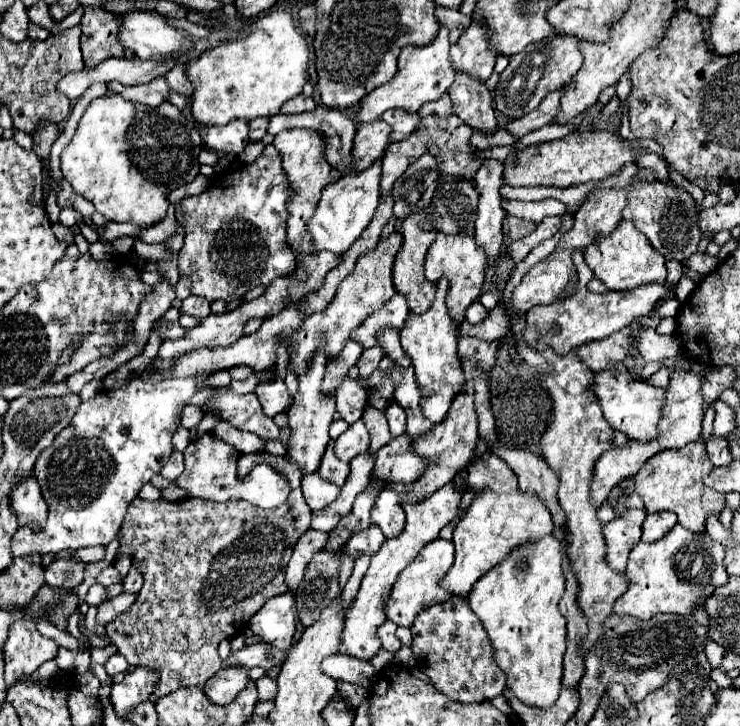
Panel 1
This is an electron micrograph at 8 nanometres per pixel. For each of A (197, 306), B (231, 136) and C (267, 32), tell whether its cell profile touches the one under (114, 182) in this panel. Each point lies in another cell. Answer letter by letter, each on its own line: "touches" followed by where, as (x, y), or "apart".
A: apart
B: touches (203, 140)
C: touches (194, 120)

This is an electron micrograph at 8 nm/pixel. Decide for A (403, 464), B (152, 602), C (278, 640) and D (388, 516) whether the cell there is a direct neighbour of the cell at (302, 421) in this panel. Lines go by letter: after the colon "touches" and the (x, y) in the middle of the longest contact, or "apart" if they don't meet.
A: apart
B: touches (297, 463)
C: apart
D: apart

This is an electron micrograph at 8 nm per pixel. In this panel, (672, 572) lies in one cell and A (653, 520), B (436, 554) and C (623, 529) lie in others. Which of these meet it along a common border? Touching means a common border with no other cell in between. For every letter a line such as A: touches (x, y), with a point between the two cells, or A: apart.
A: touches (660, 539)
B: apart
C: touches (628, 555)

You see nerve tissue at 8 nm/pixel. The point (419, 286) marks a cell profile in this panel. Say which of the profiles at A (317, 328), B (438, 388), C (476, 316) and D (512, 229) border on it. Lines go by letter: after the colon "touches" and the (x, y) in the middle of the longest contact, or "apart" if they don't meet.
A: touches (394, 260)
B: touches (431, 302)
C: apart
D: apart

